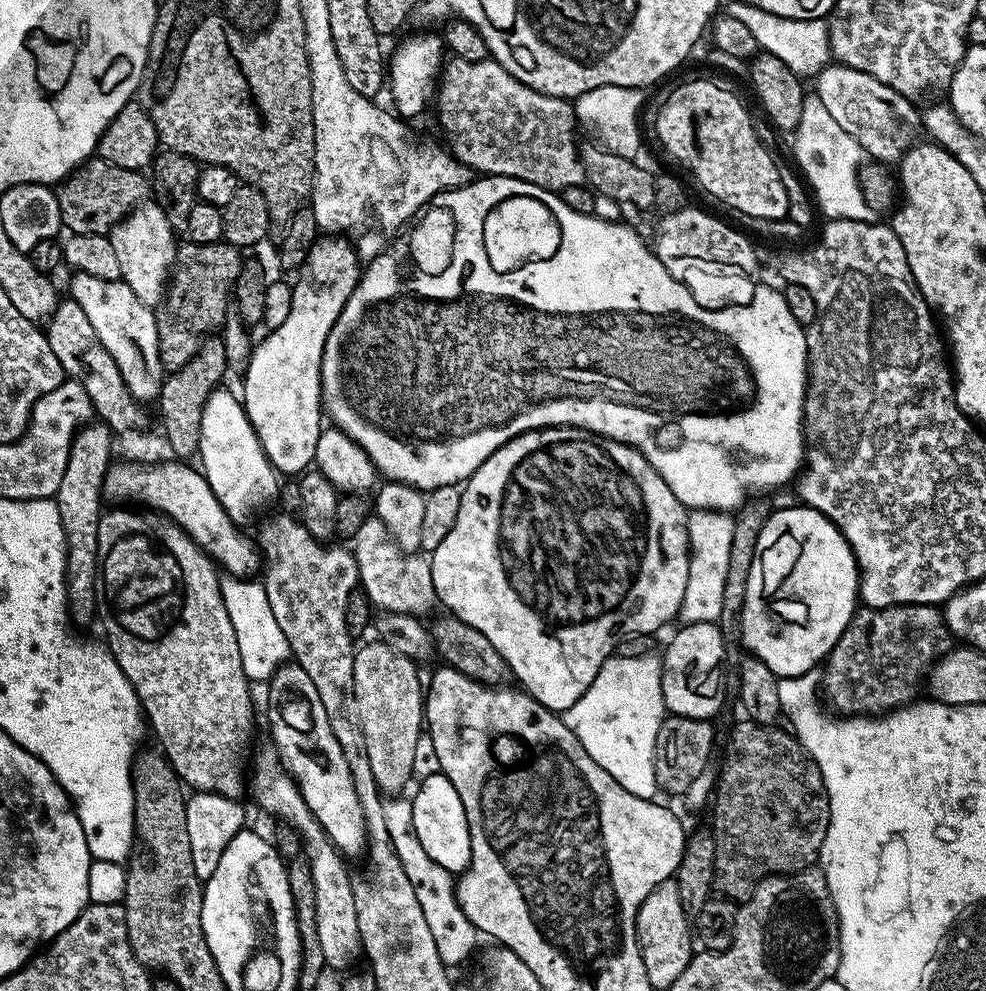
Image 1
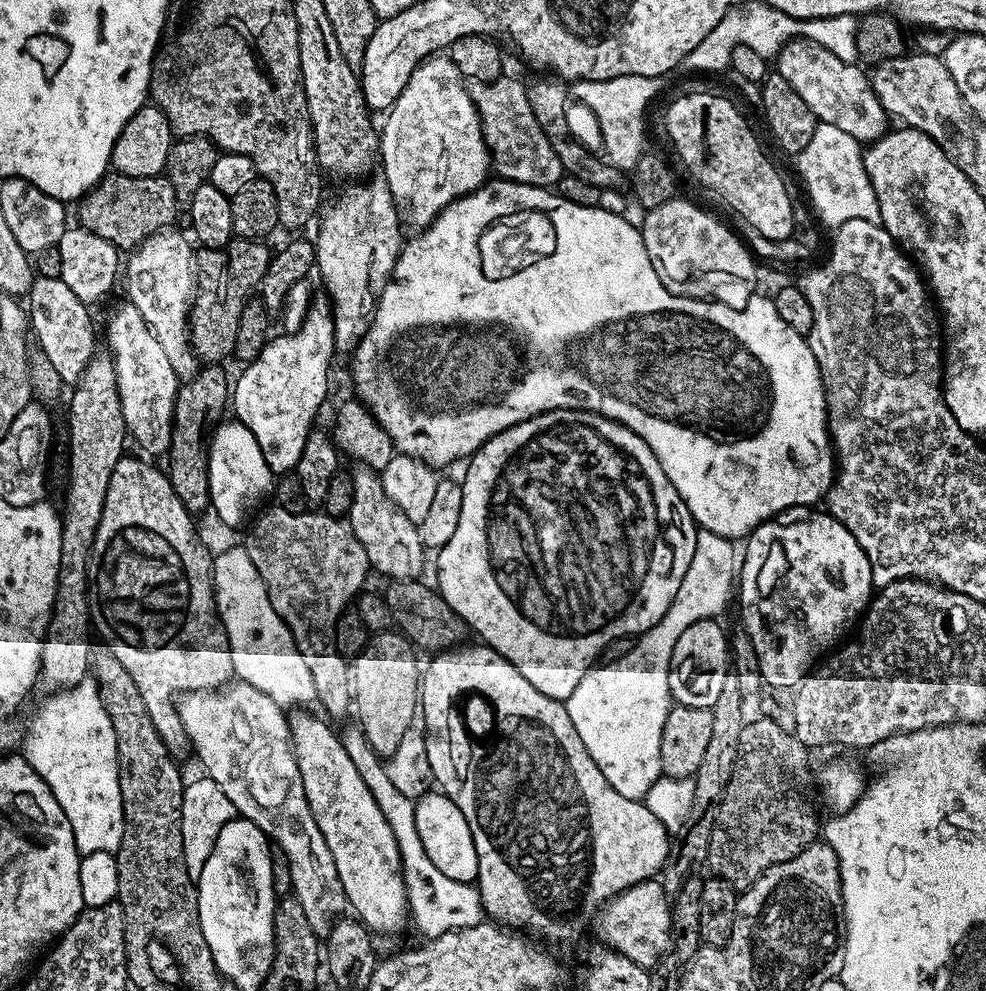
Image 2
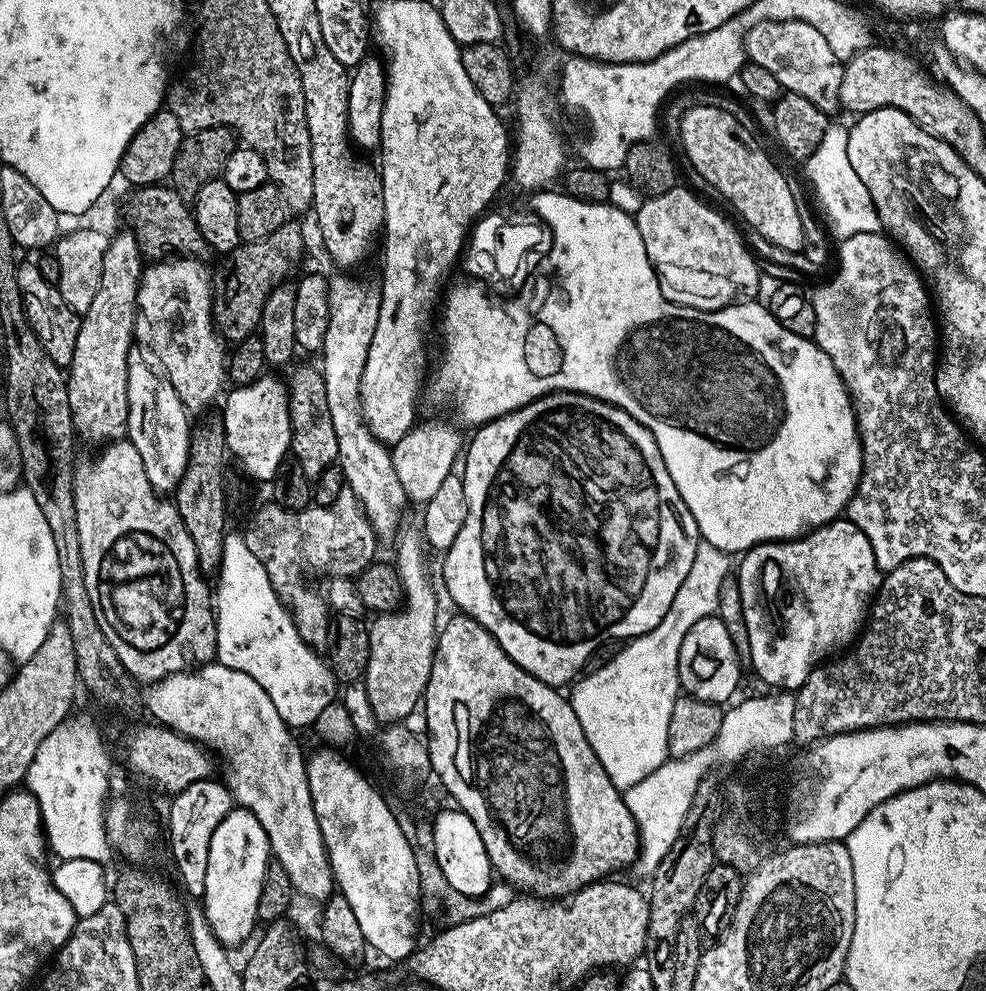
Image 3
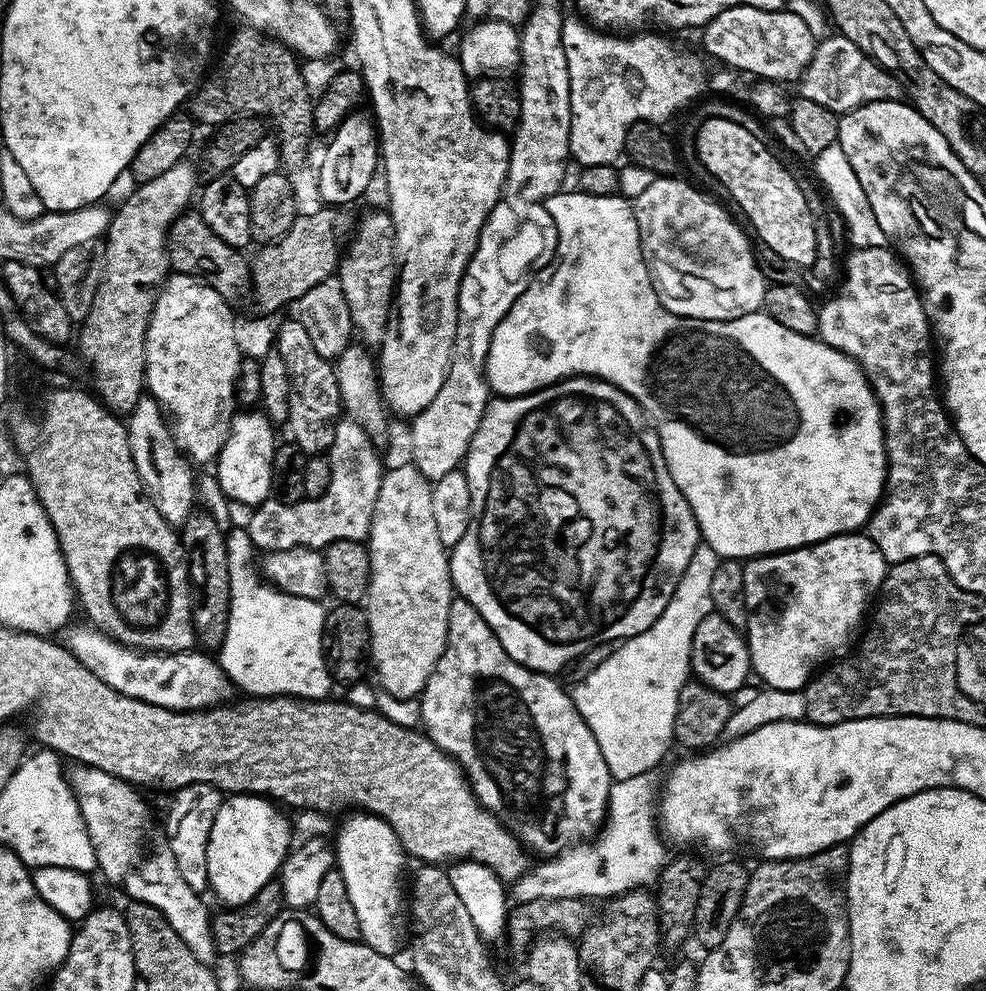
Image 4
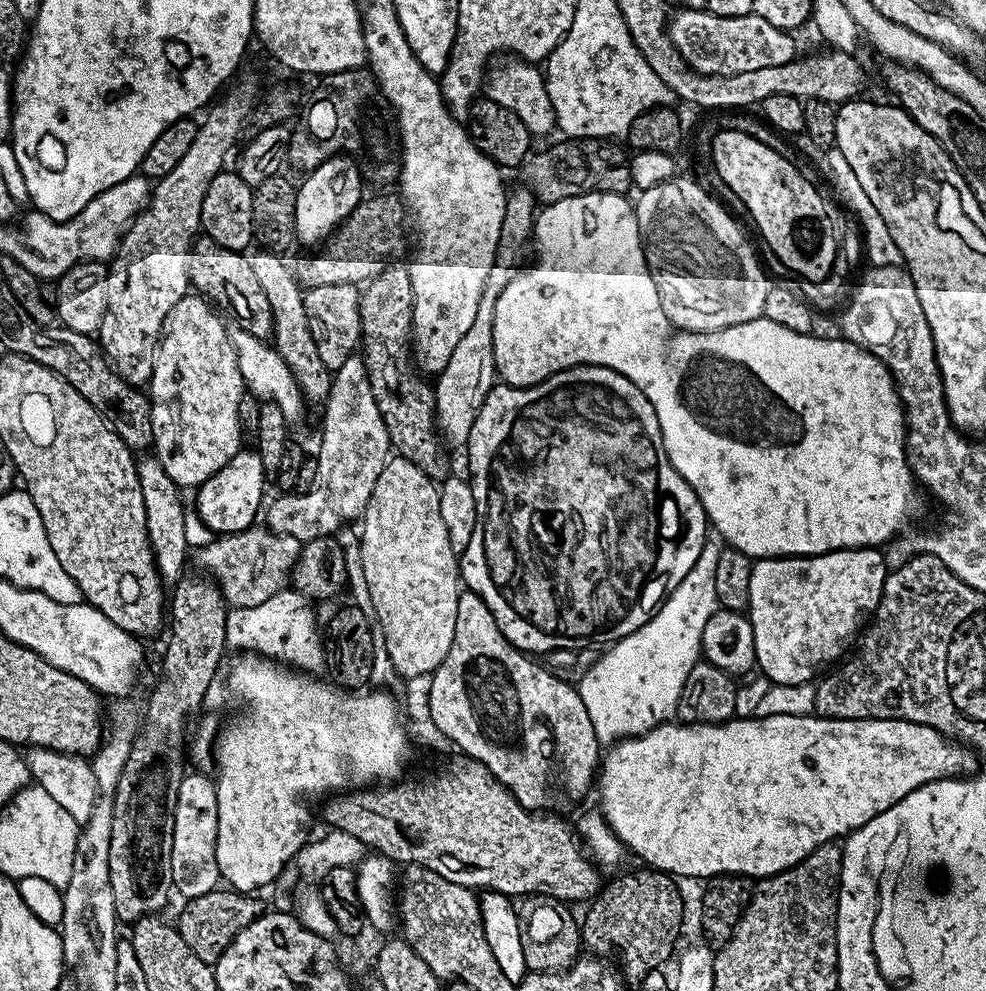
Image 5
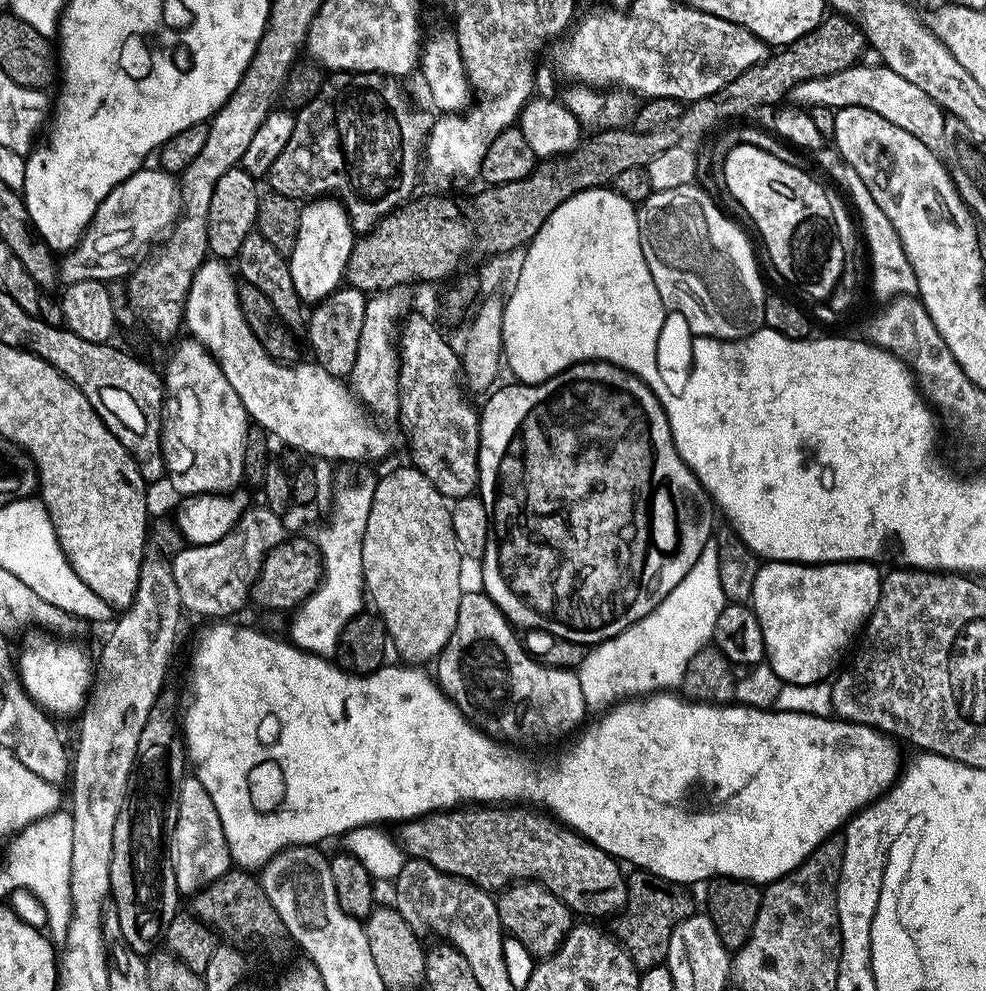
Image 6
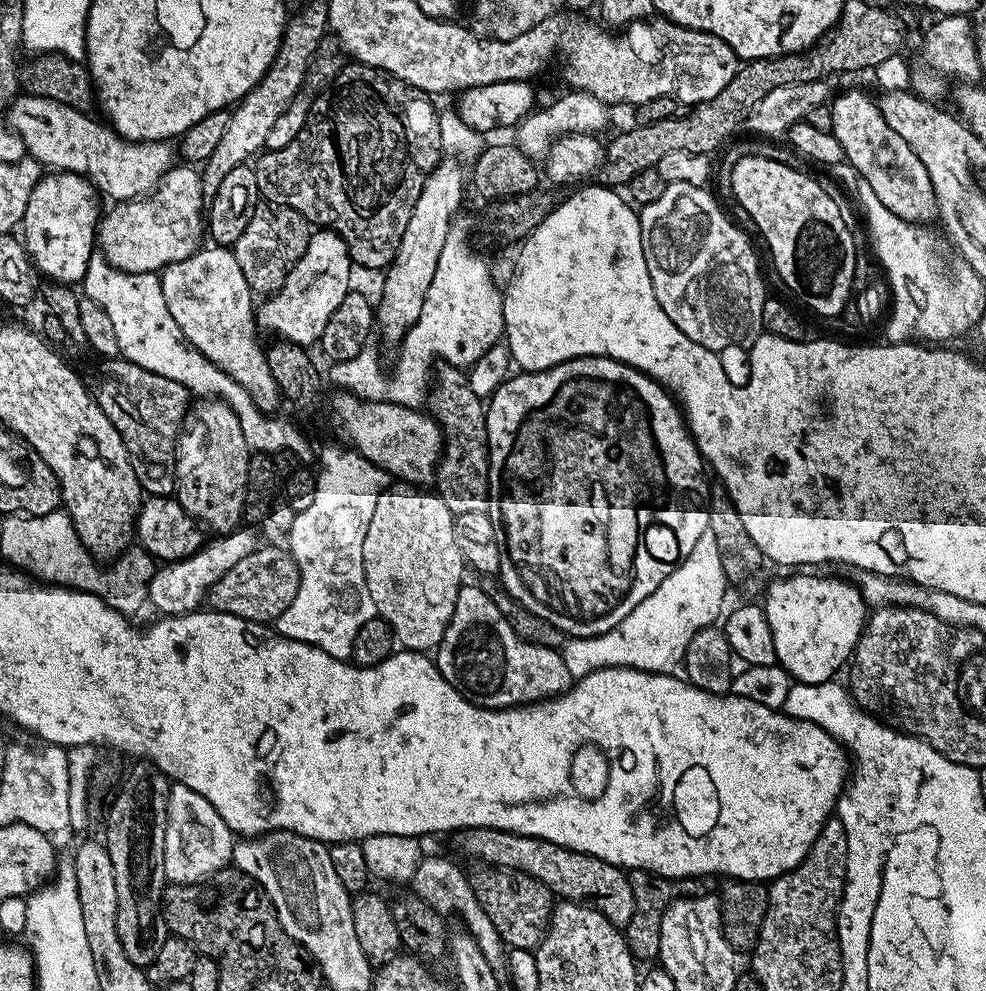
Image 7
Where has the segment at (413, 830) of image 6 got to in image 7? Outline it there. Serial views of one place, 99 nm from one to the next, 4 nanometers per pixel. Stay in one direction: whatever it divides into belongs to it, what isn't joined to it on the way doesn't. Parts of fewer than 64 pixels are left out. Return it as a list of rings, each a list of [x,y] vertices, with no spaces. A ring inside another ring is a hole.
[[[465,828],[455,833],[456,848],[472,860],[494,868],[513,868],[525,872],[542,882],[551,890],[553,897],[564,902],[582,902],[587,908],[602,913],[606,919],[621,930],[627,928],[636,909],[634,890],[628,881],[628,872],[602,858],[588,856],[569,848],[559,848],[554,842],[542,838],[530,838],[497,828]]]

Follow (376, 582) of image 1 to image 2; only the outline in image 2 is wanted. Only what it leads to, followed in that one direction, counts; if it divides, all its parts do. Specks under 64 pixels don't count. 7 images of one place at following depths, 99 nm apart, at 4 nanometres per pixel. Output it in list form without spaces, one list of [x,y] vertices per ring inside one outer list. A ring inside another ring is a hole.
[[[363,466],[357,467],[357,469],[357,472],[353,471],[351,473],[353,502],[346,515],[347,523],[353,528],[354,534],[357,535],[358,542],[360,542],[363,549],[366,550],[366,557],[369,558],[371,567],[375,569],[375,571],[377,568],[382,575],[388,576],[387,579],[389,581],[417,579],[417,577],[421,575],[419,572],[424,568],[424,555],[426,555],[424,543],[420,541],[419,527],[410,522],[402,510],[383,492],[383,484],[380,481],[380,477],[373,469]]]

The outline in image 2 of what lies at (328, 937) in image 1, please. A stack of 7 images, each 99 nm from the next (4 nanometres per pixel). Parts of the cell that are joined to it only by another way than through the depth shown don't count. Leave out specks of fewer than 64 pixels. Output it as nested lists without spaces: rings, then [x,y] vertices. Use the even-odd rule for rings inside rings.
[[[243,682],[229,683],[219,690],[187,693],[179,701],[178,707],[194,756],[196,752],[201,766],[208,771],[205,772],[207,779],[215,782],[222,794],[230,798],[243,819],[254,822],[265,836],[280,843],[277,844],[279,851],[290,858],[292,892],[298,902],[302,902],[302,910],[316,935],[327,937],[333,924],[345,915],[349,902],[338,878],[338,866],[334,866],[330,846],[326,846],[326,838],[322,838],[322,830],[318,830],[318,822],[314,822],[314,814],[308,805],[306,790],[302,786],[302,774],[298,770],[298,762],[292,749],[292,735],[288,729],[285,709],[274,702],[274,698],[262,694],[262,690],[254,690],[254,686]]]

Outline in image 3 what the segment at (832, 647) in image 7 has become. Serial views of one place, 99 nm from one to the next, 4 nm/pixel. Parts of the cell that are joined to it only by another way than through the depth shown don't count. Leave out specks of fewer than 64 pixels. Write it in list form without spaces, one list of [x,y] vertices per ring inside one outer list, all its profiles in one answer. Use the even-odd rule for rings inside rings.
[[[847,518],[832,521],[831,524],[823,524],[820,528],[813,528],[811,532],[795,540],[778,540],[767,544],[759,545],[760,552],[760,608],[749,607],[746,615],[748,618],[748,633],[750,634],[750,654],[752,659],[750,667],[761,676],[773,689],[776,690],[798,690],[806,682],[809,672],[814,667],[812,656],[816,662],[823,661],[824,656],[832,647],[837,644],[838,647],[847,649],[861,635],[862,629],[866,624],[866,613],[874,600],[874,593],[880,587],[882,573],[876,565],[874,550],[870,546],[870,538],[858,530],[858,526],[853,524]]]

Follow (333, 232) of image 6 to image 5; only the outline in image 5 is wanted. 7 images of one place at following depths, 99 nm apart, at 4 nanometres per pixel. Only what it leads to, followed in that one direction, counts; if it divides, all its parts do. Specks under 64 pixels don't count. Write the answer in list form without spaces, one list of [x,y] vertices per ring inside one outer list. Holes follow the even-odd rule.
[[[337,154],[322,161],[305,176],[308,177],[299,181],[296,189],[296,240],[299,243],[316,244],[319,240],[327,241],[360,203],[362,169],[351,155]]]

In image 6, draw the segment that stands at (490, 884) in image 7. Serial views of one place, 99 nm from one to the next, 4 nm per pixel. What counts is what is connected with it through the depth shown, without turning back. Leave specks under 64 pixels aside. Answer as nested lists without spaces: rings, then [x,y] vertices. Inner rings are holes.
[[[513,882],[495,897],[498,918],[503,931],[511,939],[522,942],[534,958],[543,958],[556,952],[565,934],[574,926],[574,914],[551,892],[535,882]]]

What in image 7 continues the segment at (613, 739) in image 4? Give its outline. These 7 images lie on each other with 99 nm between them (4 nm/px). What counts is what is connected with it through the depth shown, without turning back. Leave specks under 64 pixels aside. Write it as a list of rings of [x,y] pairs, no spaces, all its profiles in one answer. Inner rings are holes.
[[[704,532],[698,542],[694,542],[694,550],[690,550],[687,558],[680,563],[650,594],[650,598],[642,598],[618,626],[606,630],[601,636],[578,636],[569,639],[562,649],[562,655],[566,662],[566,670],[574,678],[579,678],[596,672],[599,668],[637,668],[640,672],[658,672],[661,674],[671,673],[681,667],[686,646],[698,630],[713,627],[717,623],[716,615],[720,612],[720,607],[724,604],[724,591],[729,591],[728,579],[722,574],[722,557],[718,555],[718,545],[714,542],[714,534]]]

